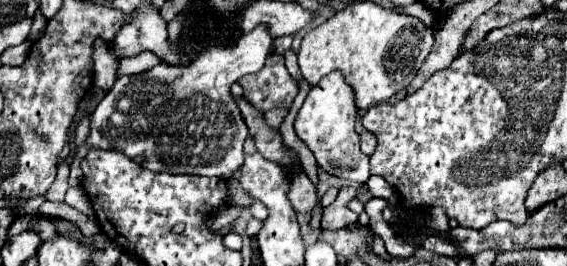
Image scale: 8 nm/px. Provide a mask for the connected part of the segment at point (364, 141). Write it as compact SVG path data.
M359 111L359 115L357 115L355 131L357 131L359 137L361 137L361 151L363 151L365 155L373 155L377 141L375 141L375 137L373 137L373 133L369 133L369 131L361 125L361 117L363 117L363 113L365 113L365 111Z

